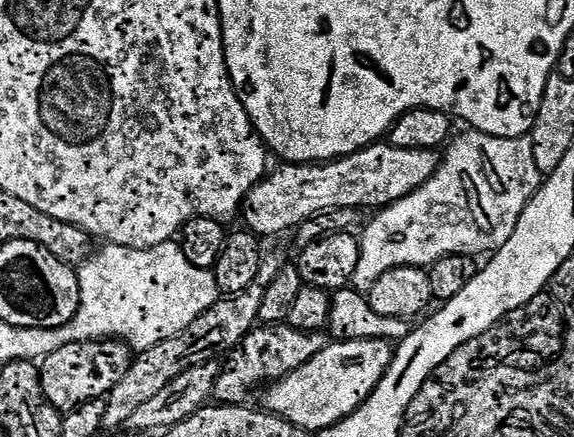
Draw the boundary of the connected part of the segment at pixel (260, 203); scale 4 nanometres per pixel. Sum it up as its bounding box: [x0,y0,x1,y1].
[240,141,440,236]

